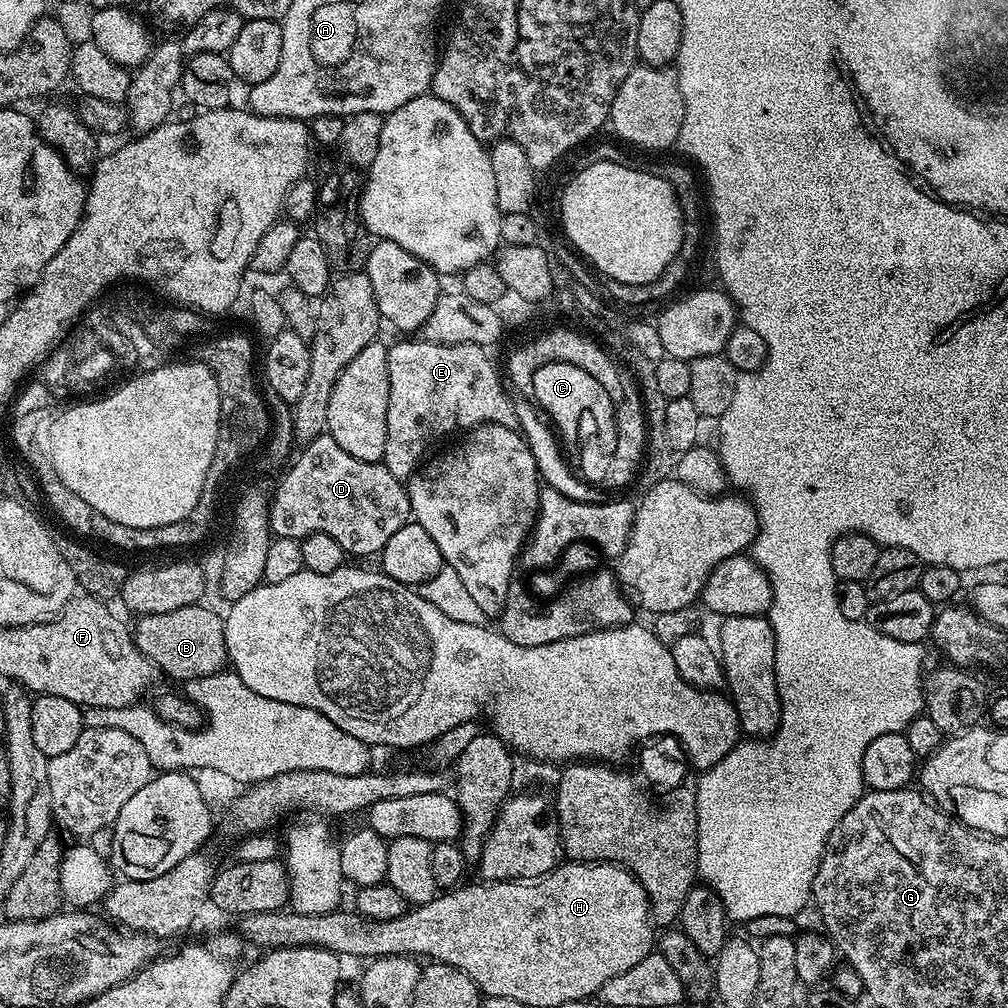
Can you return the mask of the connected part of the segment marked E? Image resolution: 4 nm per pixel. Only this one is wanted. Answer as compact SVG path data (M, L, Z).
M400 338L396 345L388 348L390 402L386 406L386 450L382 462L394 478L407 481L429 455L428 447L451 432L464 434L481 424L501 424L506 428L516 424L513 397L502 379L501 369L499 372L492 365L488 354L488 348L480 348L477 344L435 344L423 338Z

